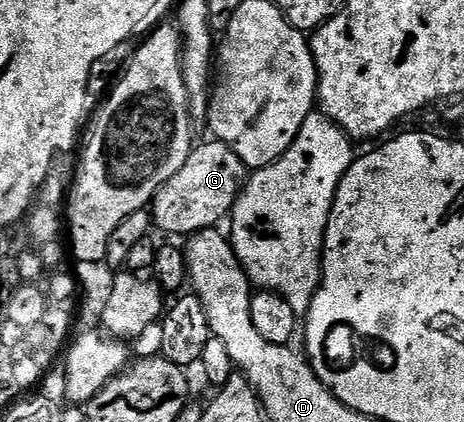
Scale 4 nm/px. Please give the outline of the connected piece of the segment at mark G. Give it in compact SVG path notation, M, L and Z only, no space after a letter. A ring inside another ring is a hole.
M208 139L205 145L197 144L186 163L182 163L178 175L174 175L174 179L156 192L150 206L155 228L164 233L177 233L184 238L204 229L217 228L221 224L219 221L231 214L249 176L248 166L222 142Z

